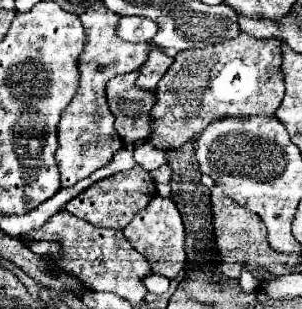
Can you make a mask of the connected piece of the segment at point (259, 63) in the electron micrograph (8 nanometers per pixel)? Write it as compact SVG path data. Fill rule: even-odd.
M239 34L237 38L211 44L209 48L201 50L183 50L177 54L175 62L167 70L167 74L161 78L159 88L155 90L157 102L153 110L161 110L161 116L153 116L153 134L149 142L161 150L179 148L187 140L193 140L197 132L201 132L205 126L209 126L217 116L253 116L253 114L275 114L281 106L283 94L285 94L285 82L281 72L281 42L277 38L269 40L257 40L249 34Z

